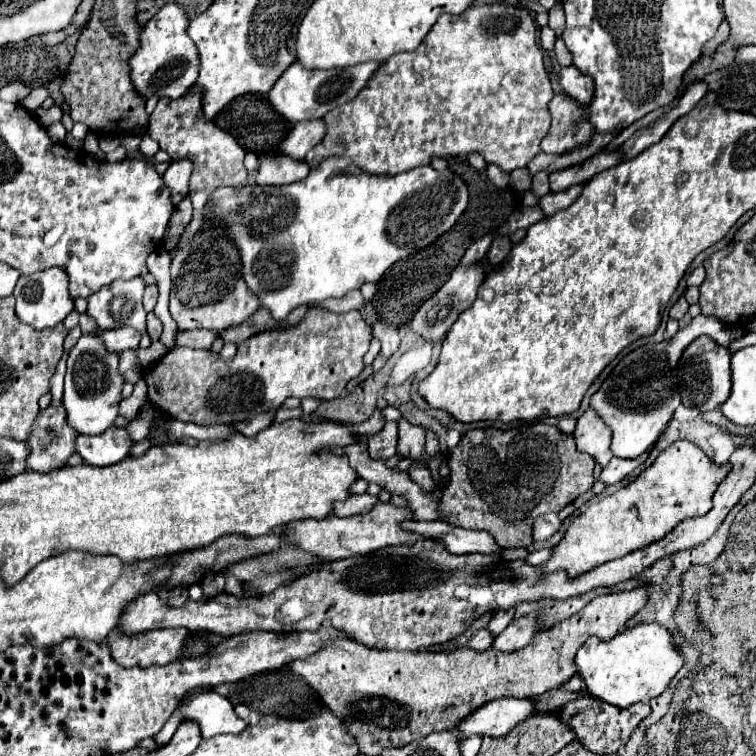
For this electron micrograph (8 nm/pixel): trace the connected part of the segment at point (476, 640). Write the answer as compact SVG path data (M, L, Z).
M481 629L473 635L473 639L469 641L469 647L473 647L475 651L487 651L491 645L493 645L493 639L495 637L489 637L489 631Z

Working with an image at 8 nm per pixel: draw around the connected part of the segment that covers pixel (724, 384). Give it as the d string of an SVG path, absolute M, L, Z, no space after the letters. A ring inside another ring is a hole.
M707 335L697 337L679 359L679 393L685 407L697 407L699 411L711 411L729 397L731 387L731 353L717 345Z

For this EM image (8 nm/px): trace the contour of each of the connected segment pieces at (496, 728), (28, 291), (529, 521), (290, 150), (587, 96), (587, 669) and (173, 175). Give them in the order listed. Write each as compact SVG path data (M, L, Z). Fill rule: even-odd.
M495 699L485 707L471 713L465 721L461 721L455 729L461 733L461 739L469 735L489 735L501 737L507 735L517 723L525 721L535 713L533 699Z
M51 267L45 271L37 271L33 275L21 275L15 285L15 299L17 299L17 317L35 327L35 329L49 329L63 321L73 311L73 299L67 291L67 275L59 267Z
M527 423L507 431L473 429L461 437L459 445L451 449L447 457L451 467L451 479L449 485L443 487L441 491L443 519L465 529L489 531L497 539L497 543L505 549L531 547L533 521L549 511L559 513L565 505L569 505L581 493L589 491L595 483L593 479L595 461L589 455L577 451L573 435L565 435L559 431L559 427L545 423Z
M313 119L313 121L301 121L297 123L285 141L281 143L281 153L295 157L295 159L305 159L307 151L313 149L321 139L325 137L325 121L323 119Z
M563 67L559 83L565 93L569 93L573 99L577 99L581 105L587 105L593 101L593 79L577 71L577 67Z
M637 623L611 639L593 637L577 651L575 659L585 689L593 697L617 707L631 707L633 703L661 695L685 663L673 641L673 633L659 623Z
M189 159L173 161L167 167L163 179L165 179L165 185L173 193L173 203L179 203L189 193L189 177L191 177L191 171L193 171L193 163L189 163Z

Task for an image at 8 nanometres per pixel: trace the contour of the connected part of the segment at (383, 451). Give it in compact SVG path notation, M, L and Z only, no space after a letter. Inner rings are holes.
M387 421L385 427L377 433L371 435L367 439L369 445L369 457L371 459L389 459L395 455L395 447L397 447L397 423Z

